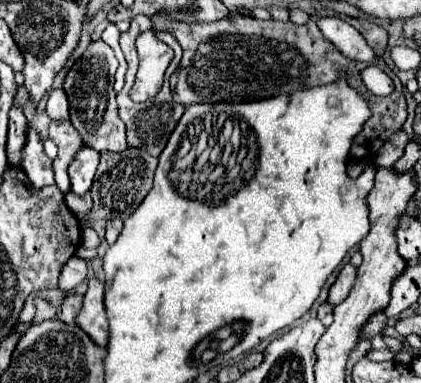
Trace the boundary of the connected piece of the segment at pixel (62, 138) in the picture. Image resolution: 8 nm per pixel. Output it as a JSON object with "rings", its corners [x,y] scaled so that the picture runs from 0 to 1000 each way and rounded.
{"rings":[[[119,316],[114,337],[119,358],[138,379],[138,410],[128,415],[128,446],[133,446],[133,483],[147,504],[166,499],[166,462],[162,462],[162,431],[176,420],[190,384],[200,384],[195,358],[181,347],[176,326],[166,316]]]}

